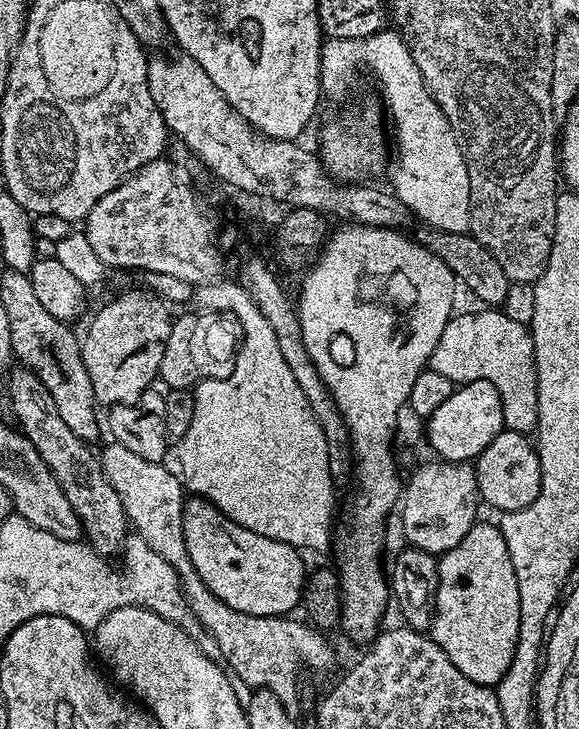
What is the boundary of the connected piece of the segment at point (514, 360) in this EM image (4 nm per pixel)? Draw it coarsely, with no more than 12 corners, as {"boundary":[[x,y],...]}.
{"boundary":[[503,310],[453,315],[431,371],[494,382],[504,426],[538,414],[529,325]]}

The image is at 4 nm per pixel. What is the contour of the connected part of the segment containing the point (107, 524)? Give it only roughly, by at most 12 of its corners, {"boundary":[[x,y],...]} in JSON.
{"boundary":[[31,368],[6,379],[15,423],[99,556],[130,535],[97,453]]}

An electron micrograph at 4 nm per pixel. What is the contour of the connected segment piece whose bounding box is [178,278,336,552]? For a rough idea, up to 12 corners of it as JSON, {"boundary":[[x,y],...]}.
{"boundary":[[235,279],[197,309],[240,323],[234,370],[194,388],[193,497],[320,552],[328,443],[270,322]]}

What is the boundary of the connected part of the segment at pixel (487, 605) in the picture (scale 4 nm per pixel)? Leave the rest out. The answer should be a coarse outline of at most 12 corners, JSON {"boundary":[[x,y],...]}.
{"boundary":[[495,523],[439,557],[430,629],[495,686],[519,642],[518,578]]}

